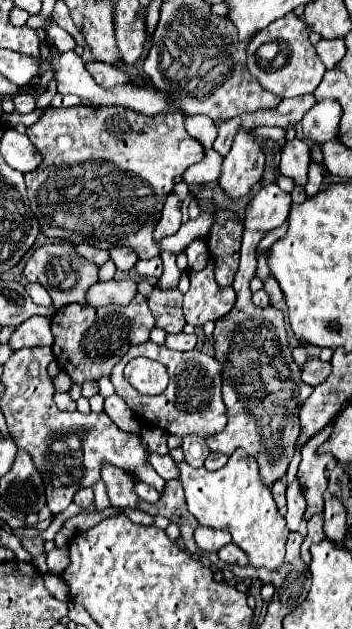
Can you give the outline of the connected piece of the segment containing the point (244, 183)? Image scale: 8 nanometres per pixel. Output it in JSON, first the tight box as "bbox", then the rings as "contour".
{"bbox":[219,130,265,196],"contour":[[[239,130],[231,152],[223,158],[219,186],[231,196],[247,196],[251,186],[261,180],[265,168],[265,152],[253,130]]]}

